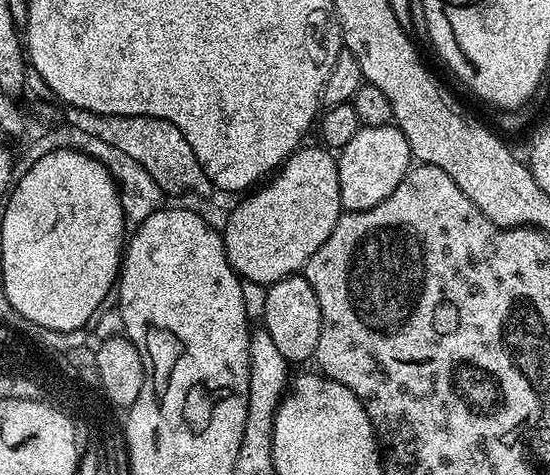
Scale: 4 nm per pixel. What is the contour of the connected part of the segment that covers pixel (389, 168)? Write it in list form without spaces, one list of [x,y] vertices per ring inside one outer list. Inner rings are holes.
[[[391,123],[377,125],[376,127],[360,127],[357,133],[353,133],[349,145],[338,148],[337,162],[339,164],[339,184],[341,185],[341,205],[343,211],[364,211],[373,209],[373,205],[381,205],[397,185],[411,170],[413,166],[413,156],[409,149],[409,141],[405,141],[405,133]]]

